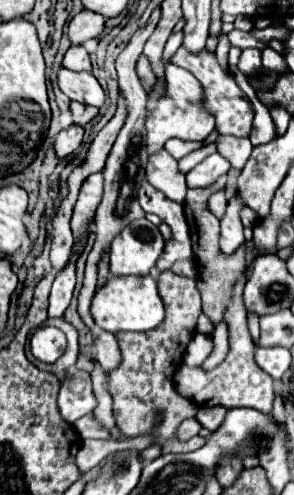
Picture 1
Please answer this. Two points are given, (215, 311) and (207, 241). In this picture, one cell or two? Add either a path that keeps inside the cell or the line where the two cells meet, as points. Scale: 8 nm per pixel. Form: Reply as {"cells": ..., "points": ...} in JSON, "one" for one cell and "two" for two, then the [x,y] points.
{"cells":"one","points":[[215,277]]}

